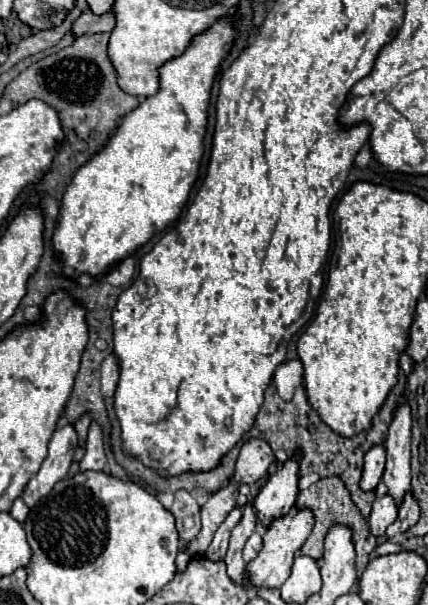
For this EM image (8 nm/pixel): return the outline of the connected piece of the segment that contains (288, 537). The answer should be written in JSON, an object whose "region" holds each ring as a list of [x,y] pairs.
{"region":[[[300,510],[300,512],[294,512],[284,518],[274,520],[264,534],[262,550],[246,566],[246,574],[248,574],[250,584],[254,584],[256,588],[280,588],[286,582],[286,578],[290,576],[292,560],[298,554],[298,550],[302,548],[302,544],[306,542],[306,538],[310,536],[312,526],[314,526],[314,516],[310,510]]]}

